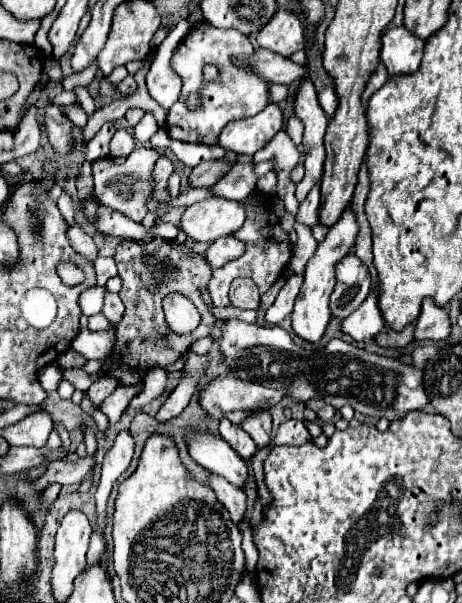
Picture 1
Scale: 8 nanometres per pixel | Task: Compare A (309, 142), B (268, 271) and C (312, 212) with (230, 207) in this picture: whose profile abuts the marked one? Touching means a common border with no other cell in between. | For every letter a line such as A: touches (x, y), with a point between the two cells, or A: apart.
A: apart
B: touches (245, 216)
C: apart

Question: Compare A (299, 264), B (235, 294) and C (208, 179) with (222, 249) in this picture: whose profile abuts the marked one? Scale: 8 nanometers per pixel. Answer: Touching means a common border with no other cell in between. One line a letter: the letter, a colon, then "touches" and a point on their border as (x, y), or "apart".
A: apart
B: apart
C: apart

